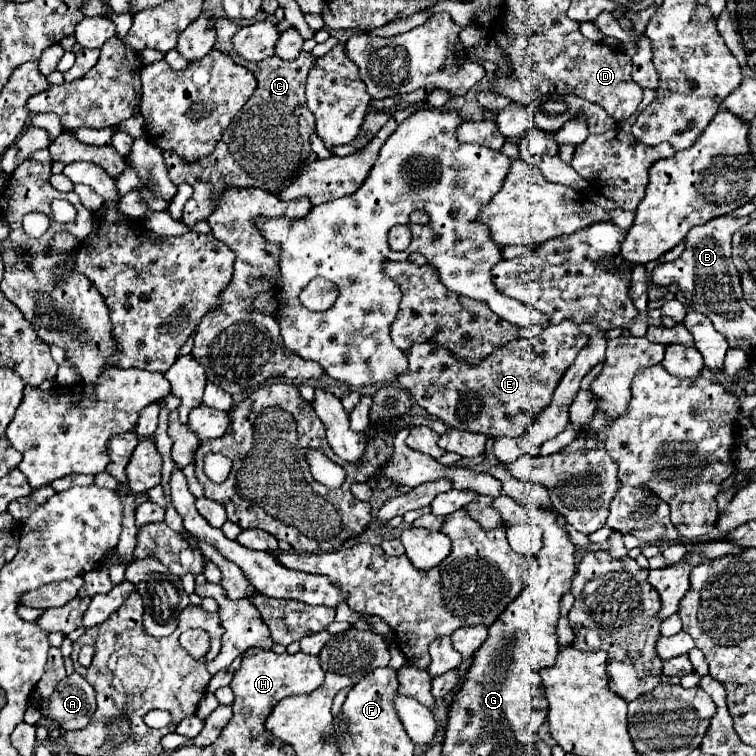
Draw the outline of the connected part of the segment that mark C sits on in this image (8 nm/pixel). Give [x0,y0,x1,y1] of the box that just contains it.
[163,16,315,226]

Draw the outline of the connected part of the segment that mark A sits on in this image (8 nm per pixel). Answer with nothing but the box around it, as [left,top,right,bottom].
[39,674,95,730]

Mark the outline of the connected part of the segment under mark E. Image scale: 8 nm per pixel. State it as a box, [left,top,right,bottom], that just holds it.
[397,320,589,438]

